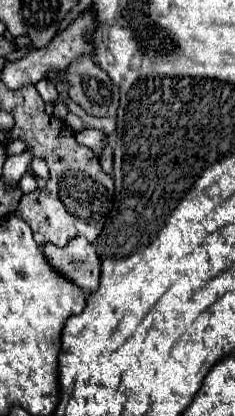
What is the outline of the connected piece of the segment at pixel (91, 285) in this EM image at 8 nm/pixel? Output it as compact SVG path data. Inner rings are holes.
M74 236L64 248L44 244L42 252L48 264L66 280L74 282L86 294L96 292L100 280L100 256L86 238Z

